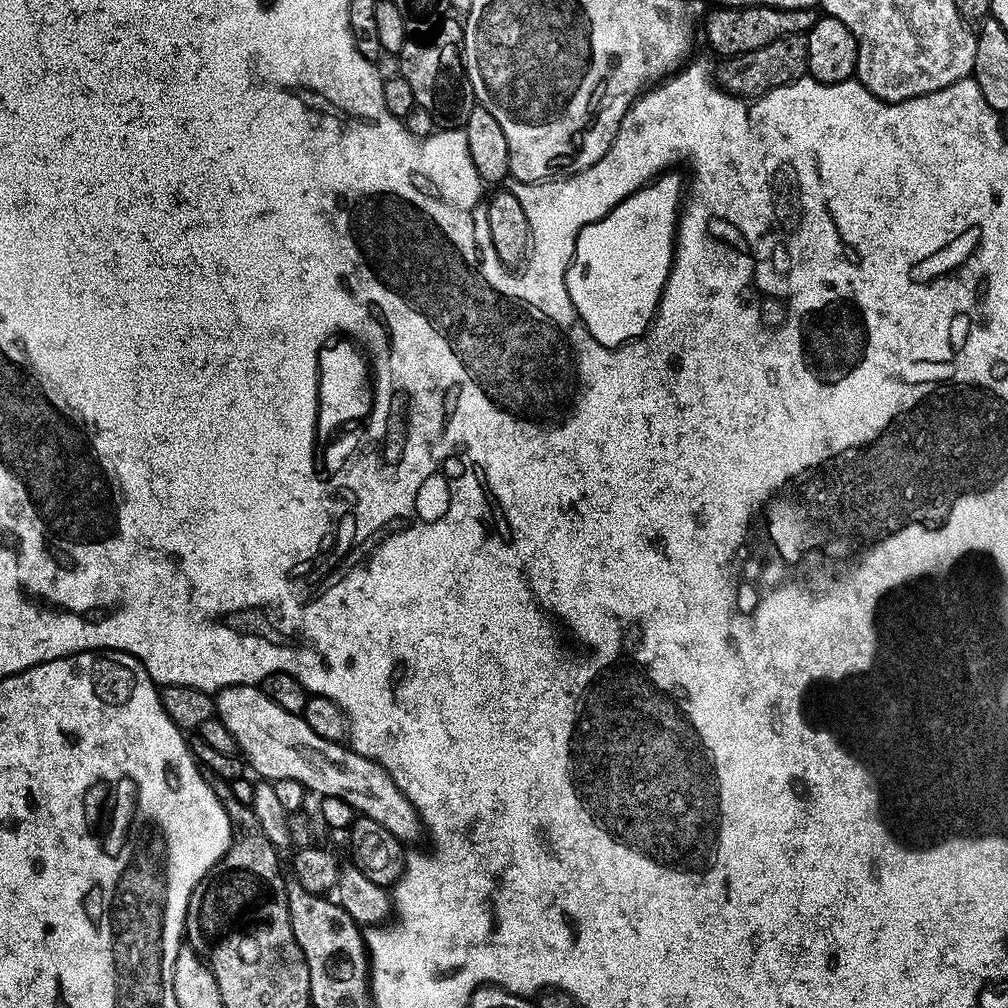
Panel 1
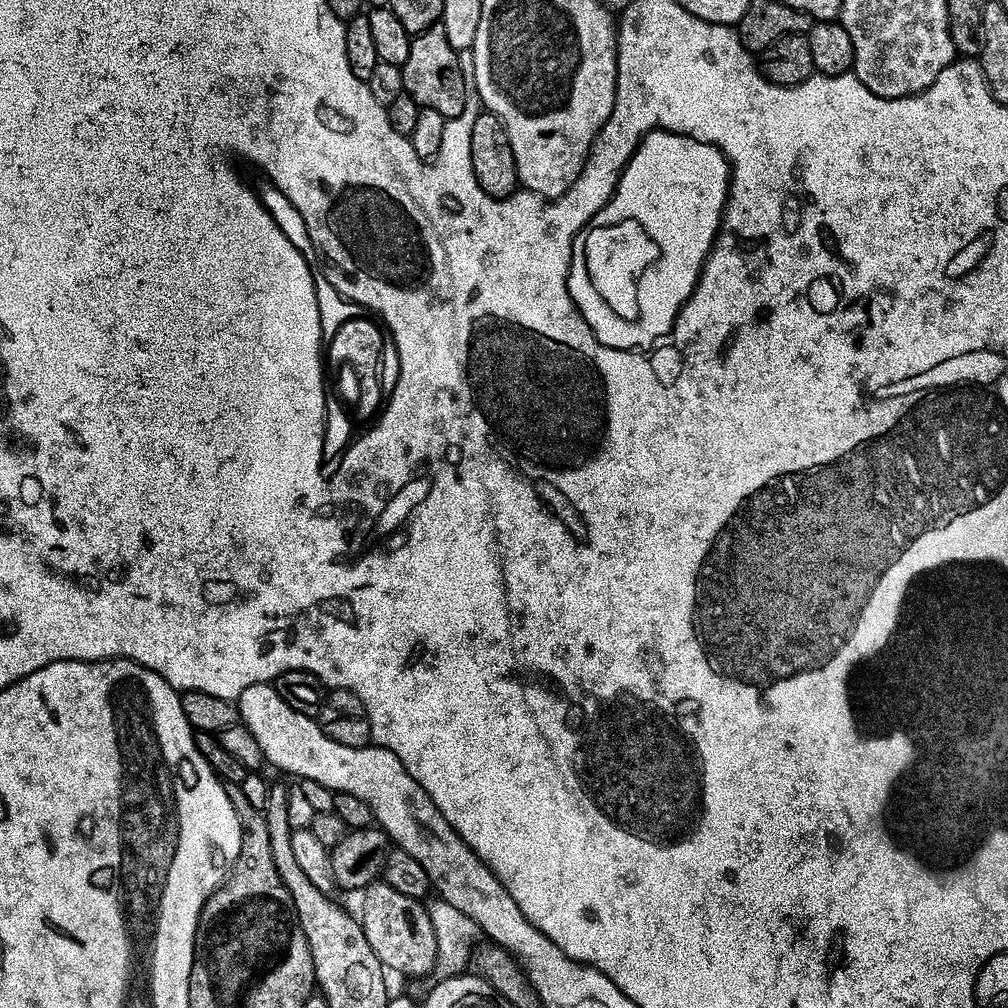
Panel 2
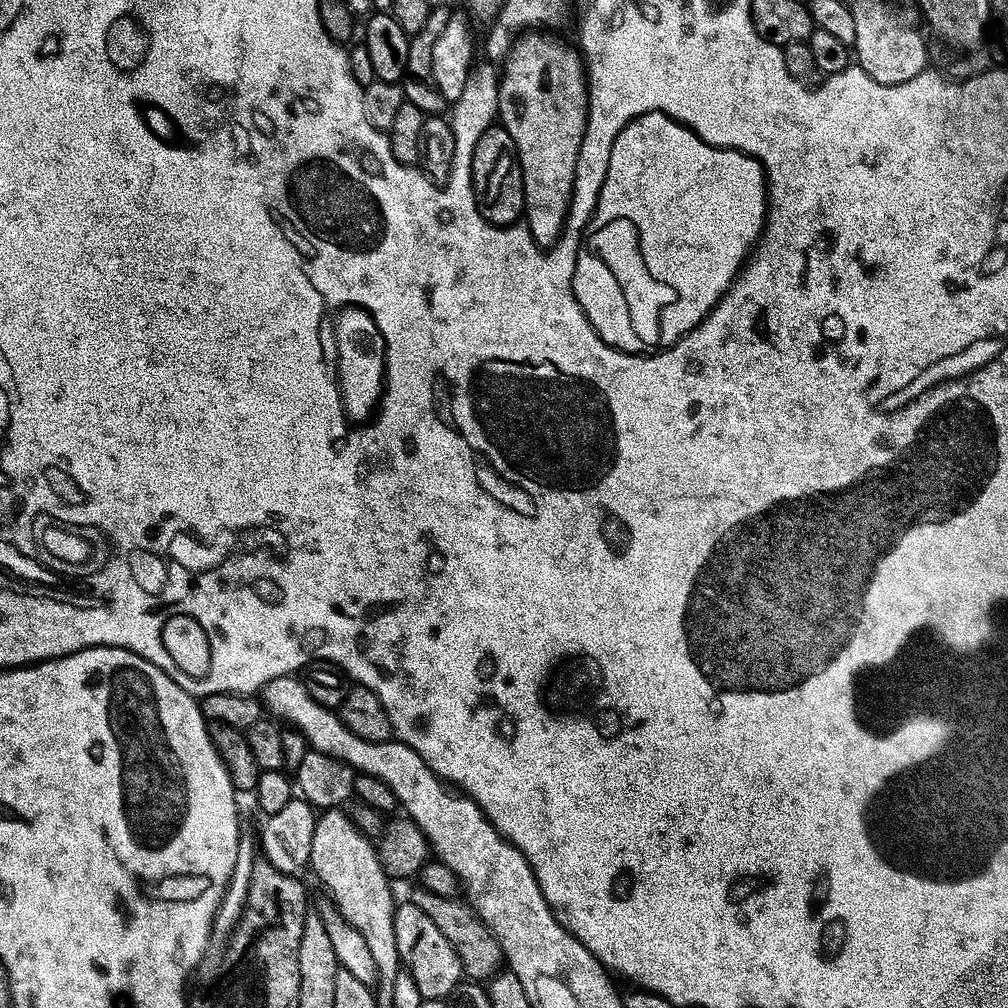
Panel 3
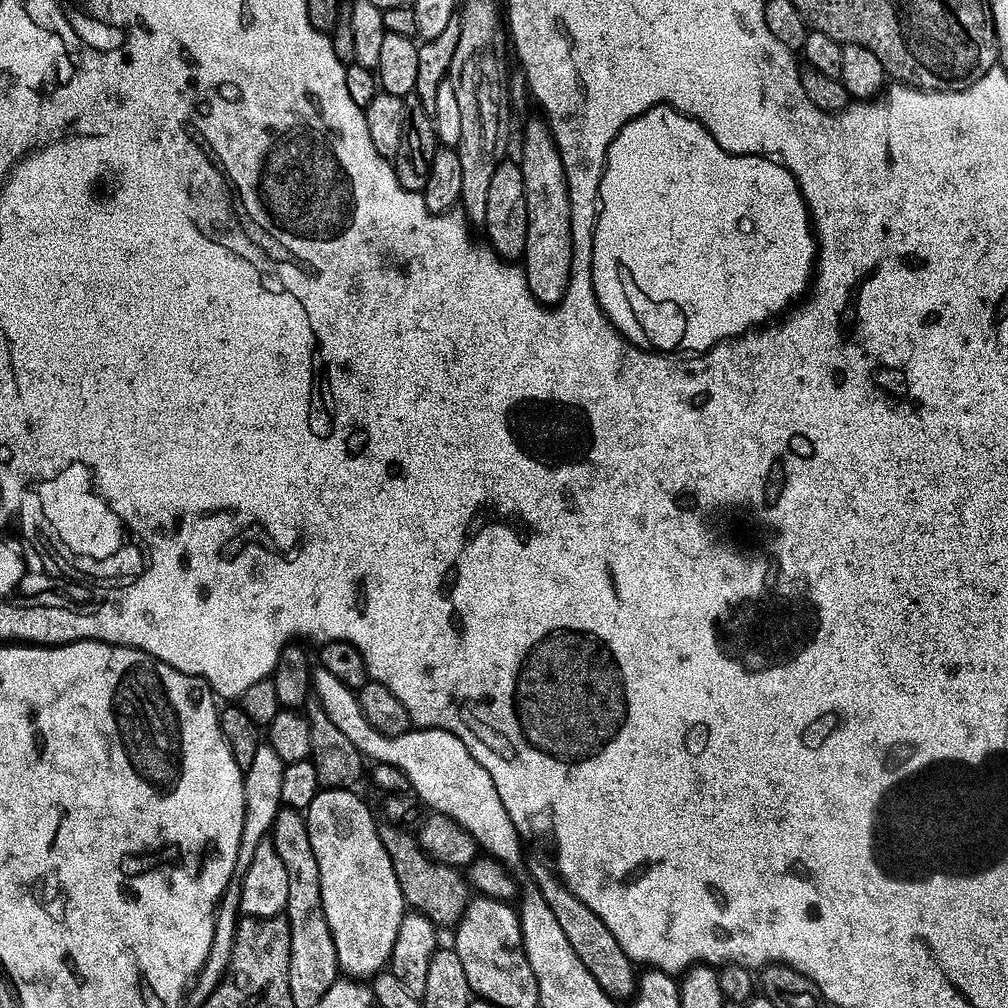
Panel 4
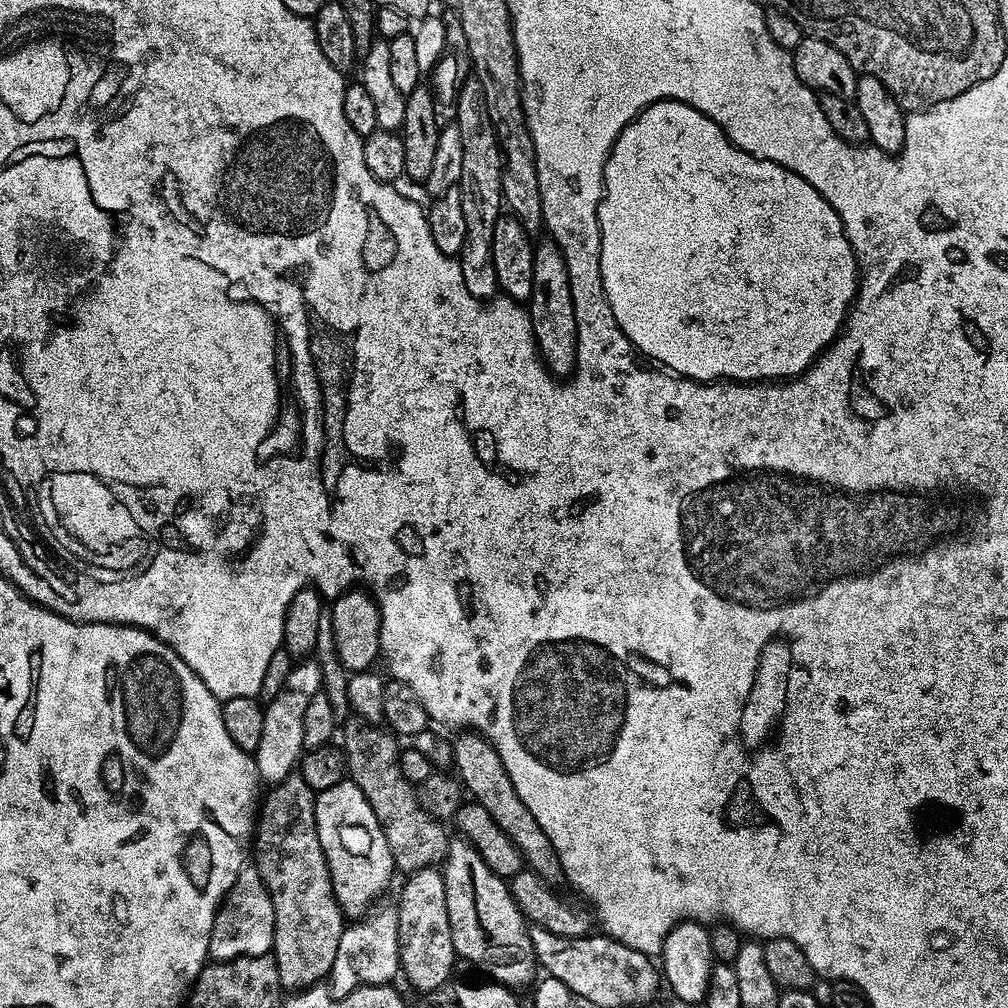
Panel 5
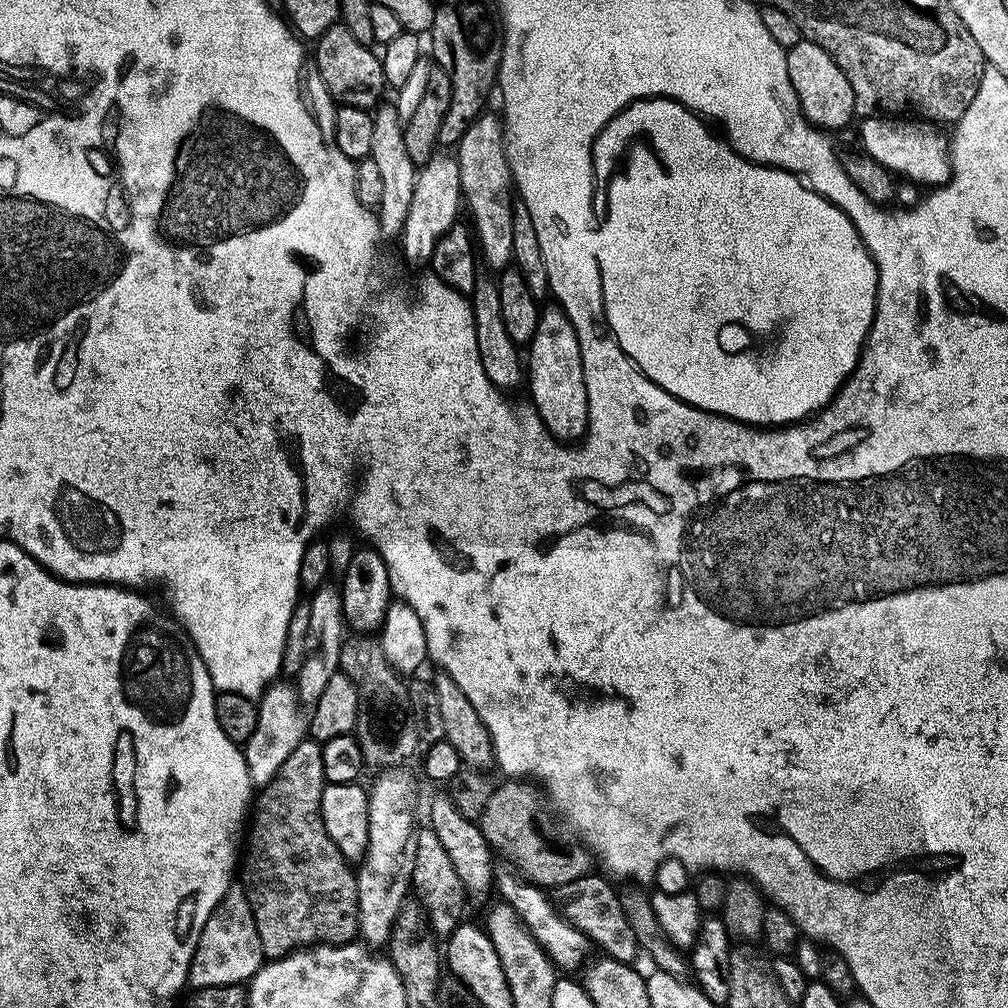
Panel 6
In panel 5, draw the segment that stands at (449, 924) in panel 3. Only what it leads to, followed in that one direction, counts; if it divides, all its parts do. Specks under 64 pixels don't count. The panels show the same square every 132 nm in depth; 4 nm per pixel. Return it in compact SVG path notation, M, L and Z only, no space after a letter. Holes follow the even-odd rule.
M352 716L343 725L342 751L348 764L347 779L366 794L366 802L374 809L392 857L401 873L420 872L423 868L440 868L448 858L450 835L441 821L435 820L419 804L417 785L409 782L400 765L402 744L391 731Z

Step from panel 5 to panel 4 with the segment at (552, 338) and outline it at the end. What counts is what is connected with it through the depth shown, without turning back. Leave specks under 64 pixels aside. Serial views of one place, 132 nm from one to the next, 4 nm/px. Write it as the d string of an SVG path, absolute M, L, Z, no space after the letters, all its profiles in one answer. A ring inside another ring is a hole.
M536 120L524 132L524 160L519 161L526 182L526 202L530 214L530 230L526 238L526 254L522 261L528 285L534 298L545 306L564 303L572 281L574 238L572 237L571 194L559 147L547 123Z

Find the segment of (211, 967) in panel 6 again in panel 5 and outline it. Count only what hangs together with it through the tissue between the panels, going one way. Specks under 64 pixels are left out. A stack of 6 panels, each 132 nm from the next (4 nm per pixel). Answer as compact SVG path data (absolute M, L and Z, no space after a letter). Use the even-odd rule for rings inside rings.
M246 866L238 874L238 882L228 892L214 918L214 930L210 934L209 957L225 964L231 960L241 960L247 956L272 956L274 946L274 902L262 874L255 866Z

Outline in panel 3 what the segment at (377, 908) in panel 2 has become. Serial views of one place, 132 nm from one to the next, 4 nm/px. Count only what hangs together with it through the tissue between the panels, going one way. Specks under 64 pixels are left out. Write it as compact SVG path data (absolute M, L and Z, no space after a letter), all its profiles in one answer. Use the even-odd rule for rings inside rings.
M411 902L401 903L396 910L396 952L404 959L407 975L414 978L418 990L425 1000L444 1000L465 979L464 967L442 930L434 926L433 920Z

